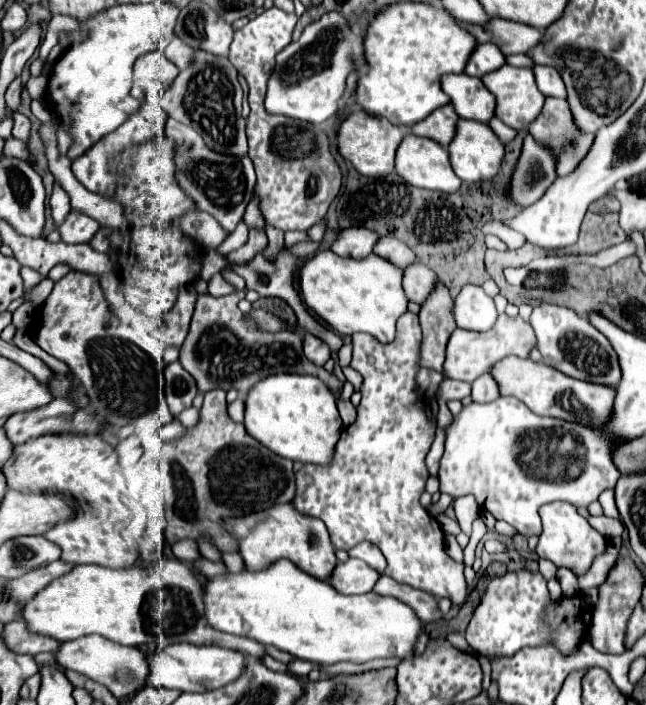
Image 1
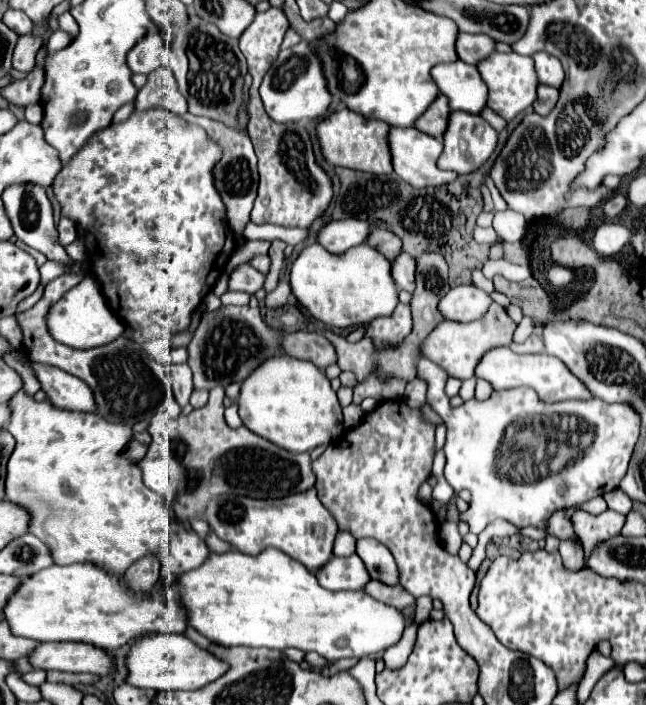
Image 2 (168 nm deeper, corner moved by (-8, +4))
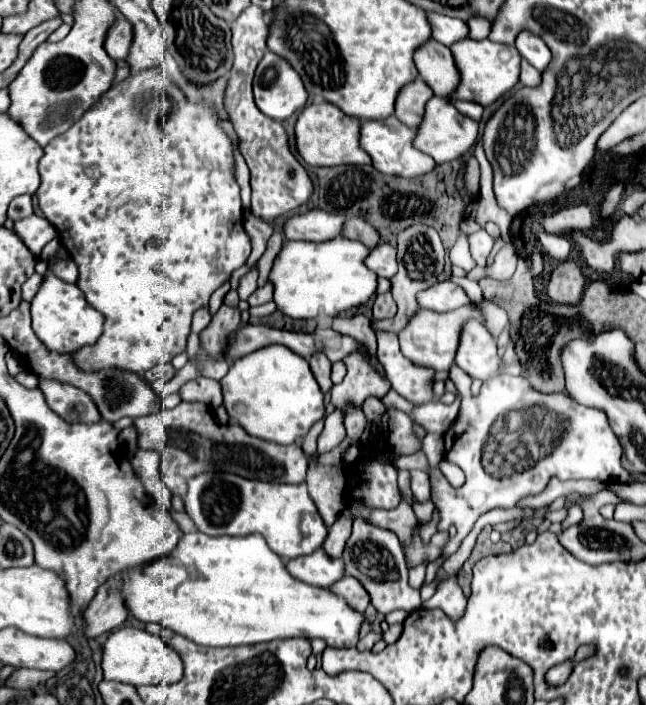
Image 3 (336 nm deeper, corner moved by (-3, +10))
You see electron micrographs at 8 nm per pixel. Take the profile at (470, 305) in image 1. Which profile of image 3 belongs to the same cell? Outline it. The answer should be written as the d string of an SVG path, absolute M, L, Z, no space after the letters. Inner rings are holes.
M451 280L439 282L419 294L419 306L433 310L433 312L449 312L449 310L457 310L459 306L465 306L465 304L471 304L469 296L465 294L465 290L461 286L453 284Z

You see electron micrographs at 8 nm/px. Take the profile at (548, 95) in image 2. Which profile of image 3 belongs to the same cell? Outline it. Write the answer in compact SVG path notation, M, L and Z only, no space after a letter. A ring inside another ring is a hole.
M527 60L521 62L521 84L529 86L529 88L537 88L541 84L541 74L531 68L531 64L527 64Z

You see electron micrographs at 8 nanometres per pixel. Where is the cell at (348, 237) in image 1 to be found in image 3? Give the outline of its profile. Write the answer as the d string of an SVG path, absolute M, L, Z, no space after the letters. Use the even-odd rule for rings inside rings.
M319 208L309 210L307 214L293 216L285 222L285 238L287 240L311 240L311 242L327 242L343 234L345 216L323 212Z

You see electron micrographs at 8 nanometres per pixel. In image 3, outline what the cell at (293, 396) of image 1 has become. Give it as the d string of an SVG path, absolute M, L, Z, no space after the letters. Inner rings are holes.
M281 344L237 358L221 380L221 386L225 398L223 404L231 420L247 434L275 444L295 444L295 440L303 438L315 422L325 418L323 392L309 368L309 362Z

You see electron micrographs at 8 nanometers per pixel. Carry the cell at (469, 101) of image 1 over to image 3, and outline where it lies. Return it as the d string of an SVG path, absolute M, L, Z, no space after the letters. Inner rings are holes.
M429 40L415 52L415 64L421 78L427 82L427 86L431 86L435 96L451 100L461 82L461 74L451 50L435 40Z

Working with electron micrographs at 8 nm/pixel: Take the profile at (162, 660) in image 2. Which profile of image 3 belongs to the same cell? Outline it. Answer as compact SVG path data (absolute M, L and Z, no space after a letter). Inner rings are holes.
M119 628L103 646L103 674L105 680L125 682L131 686L145 684L175 684L183 678L181 656L167 646L161 636L155 636L143 628Z

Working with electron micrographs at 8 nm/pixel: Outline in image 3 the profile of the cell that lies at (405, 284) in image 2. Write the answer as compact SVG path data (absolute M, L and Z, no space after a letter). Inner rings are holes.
M381 242L377 248L371 250L365 264L381 278L391 278L397 274L397 252L395 246Z

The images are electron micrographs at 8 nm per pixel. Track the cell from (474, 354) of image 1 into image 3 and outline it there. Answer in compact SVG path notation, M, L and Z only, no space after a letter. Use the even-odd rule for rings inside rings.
M467 304L467 306L457 308L455 312L447 312L447 314L439 314L439 312L421 308L417 312L417 316L411 318L411 324L407 324L407 328L403 332L399 332L399 344L401 344L403 356L407 356L411 362L415 362L419 366L427 366L437 372L449 370L455 364L455 352L459 348L461 330L467 320L477 320L479 324L485 326L485 316L481 314L481 310L475 304Z

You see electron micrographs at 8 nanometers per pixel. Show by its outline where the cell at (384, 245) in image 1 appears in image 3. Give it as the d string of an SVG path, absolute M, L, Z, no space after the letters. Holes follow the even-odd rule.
M349 218L345 228L343 228L343 236L361 240L369 248L375 248L381 242L381 234L375 232L375 228L367 220L363 220L363 218Z

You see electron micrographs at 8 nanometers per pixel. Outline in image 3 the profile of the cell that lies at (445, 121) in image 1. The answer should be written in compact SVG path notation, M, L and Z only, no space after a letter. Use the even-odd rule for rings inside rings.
M417 78L415 82L407 84L407 88L403 88L403 92L399 94L399 100L395 104L395 116L409 128L419 128L419 124L423 122L425 104L431 98L431 88L421 78Z

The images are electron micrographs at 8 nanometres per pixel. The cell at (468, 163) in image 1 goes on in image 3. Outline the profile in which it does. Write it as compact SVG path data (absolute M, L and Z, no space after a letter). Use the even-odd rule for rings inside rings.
M433 96L425 108L425 120L417 130L415 148L419 148L421 152L435 158L437 164L445 164L445 162L461 158L465 152L469 152L469 148L477 142L477 138L479 138L479 124L475 120L461 114L451 102Z

